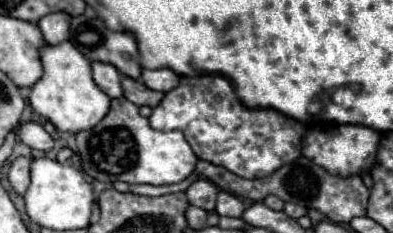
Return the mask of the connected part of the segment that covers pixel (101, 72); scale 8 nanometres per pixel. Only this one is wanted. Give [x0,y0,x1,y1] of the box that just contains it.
[91,62,123,98]

